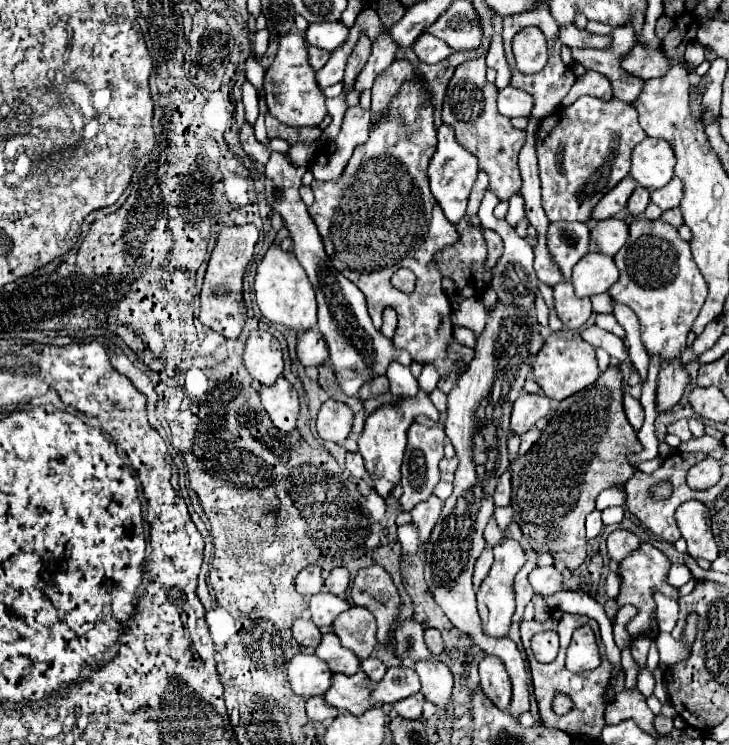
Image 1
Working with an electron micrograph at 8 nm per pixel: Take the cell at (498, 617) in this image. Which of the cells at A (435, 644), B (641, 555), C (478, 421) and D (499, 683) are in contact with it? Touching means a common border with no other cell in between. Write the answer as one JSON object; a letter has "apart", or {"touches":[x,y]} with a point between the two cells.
{"A":"apart","B":"apart","C":{"touches":[481,620]},"D":"apart"}

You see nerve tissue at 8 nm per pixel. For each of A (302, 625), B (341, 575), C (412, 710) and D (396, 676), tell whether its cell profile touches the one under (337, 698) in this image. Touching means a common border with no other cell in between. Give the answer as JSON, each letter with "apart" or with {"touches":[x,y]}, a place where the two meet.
{"A":"apart","B":"apart","C":"apart","D":{"touches":[370,695]}}

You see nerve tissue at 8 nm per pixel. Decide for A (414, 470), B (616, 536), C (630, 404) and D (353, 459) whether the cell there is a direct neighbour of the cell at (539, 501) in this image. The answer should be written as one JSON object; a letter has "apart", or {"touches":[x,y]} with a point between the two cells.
{"A":"apart","B":"apart","C":{"touches":[625,413]},"D":"apart"}

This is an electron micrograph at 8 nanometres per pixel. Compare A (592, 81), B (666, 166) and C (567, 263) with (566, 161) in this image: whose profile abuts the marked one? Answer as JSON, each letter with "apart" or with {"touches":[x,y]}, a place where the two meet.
{"A":{"touches":[588,95]},"B":{"touches":[631,153]},"C":{"touches":[570,221]}}

